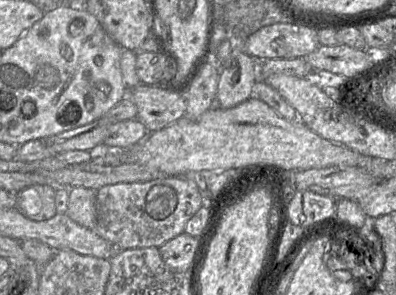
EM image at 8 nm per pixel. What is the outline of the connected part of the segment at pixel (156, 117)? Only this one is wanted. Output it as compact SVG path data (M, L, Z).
M140 83L128 89L128 97L137 106L137 119L149 133L168 126L186 111L185 93L171 91L163 85Z

